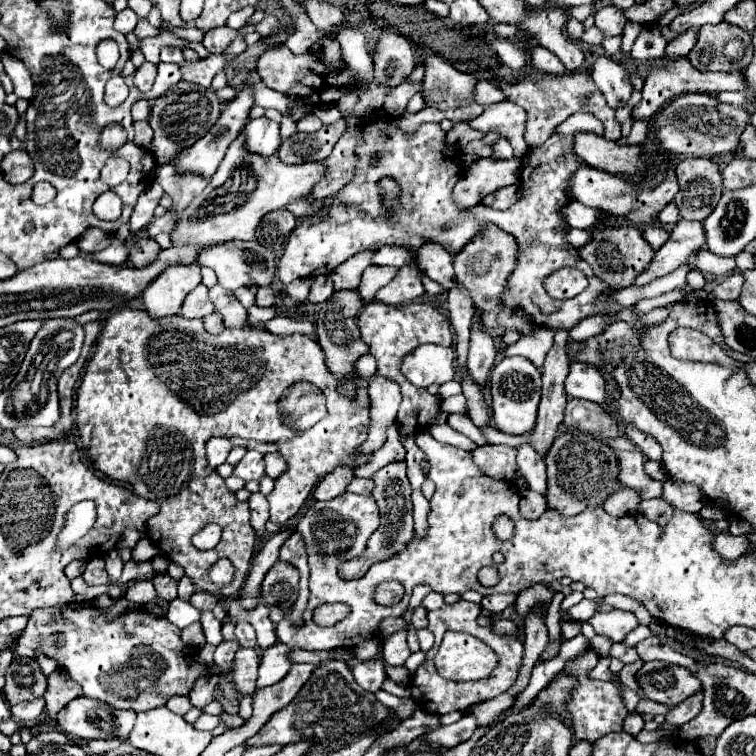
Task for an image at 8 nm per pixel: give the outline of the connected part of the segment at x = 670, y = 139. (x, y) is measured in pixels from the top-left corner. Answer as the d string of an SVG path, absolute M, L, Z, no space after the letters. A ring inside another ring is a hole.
M686 93L672 99L656 117L654 117L654 135L660 147L668 153L688 155L688 157L716 157L732 153L740 145L742 131L750 125L750 113L744 107L724 105L712 95L704 93Z

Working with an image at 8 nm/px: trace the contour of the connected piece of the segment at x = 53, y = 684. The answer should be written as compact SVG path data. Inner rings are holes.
M56 669L54 673L48 675L48 689L44 693L44 701L46 701L46 713L50 715L50 721L32 727L32 735L38 735L38 733L42 733L46 729L52 729L56 713L64 705L68 705L68 701L76 699L82 693L80 685L74 679L68 679L68 677L70 675L66 671L62 671L62 669Z

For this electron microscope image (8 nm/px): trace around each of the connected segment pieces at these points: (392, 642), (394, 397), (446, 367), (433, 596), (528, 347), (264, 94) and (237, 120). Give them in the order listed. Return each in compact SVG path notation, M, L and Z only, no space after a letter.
M400 629L398 633L392 633L390 637L384 639L382 651L384 651L384 659L390 665L402 665L408 657L410 657L410 649L406 645L406 631L408 629Z
M372 375L368 379L368 393L370 393L370 429L368 439L358 447L360 455L372 455L386 443L386 427L394 421L402 401L400 385L380 375Z
M420 345L416 353L408 355L404 359L404 375L408 381L412 381L416 387L430 387L430 385L442 385L446 381L454 379L454 349L452 347L440 347L440 345Z
M428 593L426 597L424 597L424 601L422 601L422 607L426 607L428 611L432 611L432 609L440 609L444 605L444 595L442 593Z
M538 327L536 329L536 339L534 337L522 337L518 343L506 347L506 355L526 357L528 361L532 361L540 369L546 353L552 349L552 339L554 339L554 331Z
M254 73L248 77L244 85L252 85L252 81L256 81L256 105L266 109L278 109L282 115L290 115L294 121L300 121L304 115L308 115L308 109L304 109L302 105L290 103L282 93L264 87L264 83L260 83L260 77Z
M250 87L236 93L236 97L230 103L226 103L226 107L222 109L216 125L200 141L196 141L196 145L192 145L190 149L184 149L184 153L180 153L180 157L176 157L176 161L172 161L172 165L176 165L176 169L188 169L192 173L204 173L204 177L210 179L216 173L220 161L224 159L230 143L236 139L236 135L240 135L240 131L248 123L248 115L250 115L252 107L254 107L254 91Z

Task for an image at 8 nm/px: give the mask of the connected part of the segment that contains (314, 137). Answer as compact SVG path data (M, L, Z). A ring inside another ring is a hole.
M338 119L336 123L324 125L314 133L296 133L282 141L278 157L290 165L306 161L324 161L332 153L336 141L342 137L344 131L346 121Z

